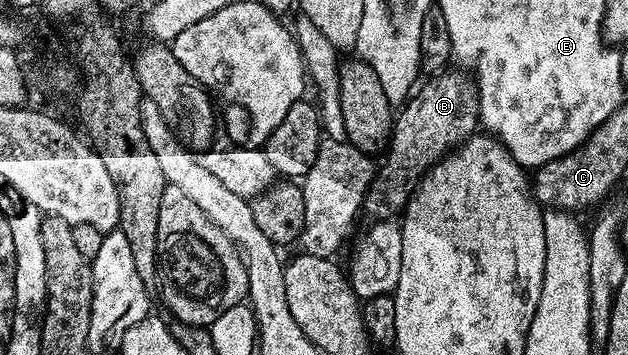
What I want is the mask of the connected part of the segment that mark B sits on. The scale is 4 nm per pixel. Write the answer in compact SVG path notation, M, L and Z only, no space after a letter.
M445 70L439 76L425 79L408 97L403 107L395 113L392 139L388 141L388 147L382 156L384 165L382 163L379 165L372 185L368 188L368 194L364 197L363 211L369 212L372 218L387 220L403 213L424 175L477 131L480 124L480 103L476 85L467 75L461 74L459 71L456 71L457 73L452 71Z

